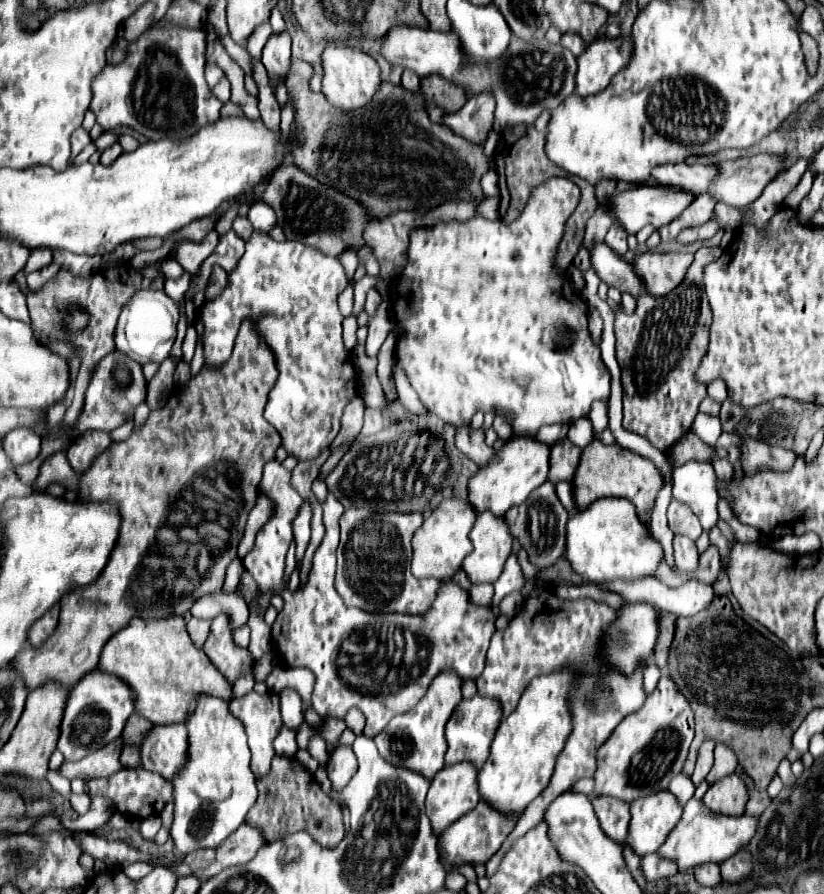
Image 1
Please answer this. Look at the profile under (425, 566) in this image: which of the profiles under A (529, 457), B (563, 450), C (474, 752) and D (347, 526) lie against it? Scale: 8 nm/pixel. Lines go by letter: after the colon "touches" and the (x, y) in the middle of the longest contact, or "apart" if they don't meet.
A: touches (471, 504)
B: apart
C: apart
D: touches (411, 558)

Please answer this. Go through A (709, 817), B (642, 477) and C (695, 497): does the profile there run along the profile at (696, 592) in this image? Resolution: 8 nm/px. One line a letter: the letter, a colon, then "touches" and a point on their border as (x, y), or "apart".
A: apart
B: apart
C: apart

